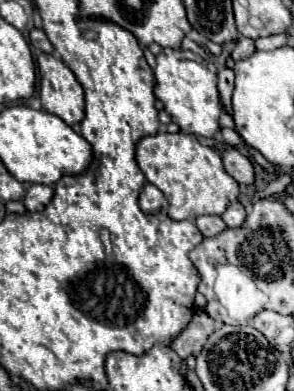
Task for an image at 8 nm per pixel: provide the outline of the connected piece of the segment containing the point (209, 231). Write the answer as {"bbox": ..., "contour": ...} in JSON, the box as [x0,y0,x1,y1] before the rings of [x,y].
{"bbox":[195,215,227,237],"contour":[[[217,215],[197,217],[197,219],[195,219],[195,225],[197,225],[197,229],[203,233],[203,237],[215,237],[215,235],[219,235],[221,231],[227,229],[227,225],[223,223],[223,219],[217,217]]]}

